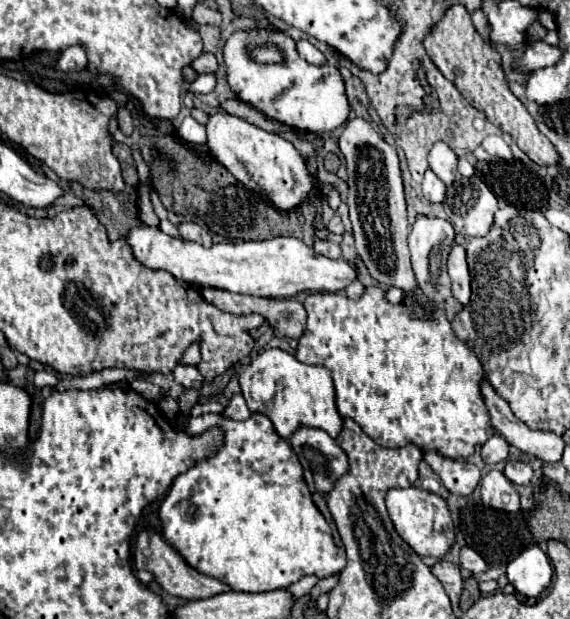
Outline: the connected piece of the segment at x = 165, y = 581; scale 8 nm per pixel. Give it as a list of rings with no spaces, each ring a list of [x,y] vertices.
[[[146,528],[146,530],[140,530],[138,532],[138,538],[136,538],[136,548],[134,548],[134,566],[138,570],[148,570],[154,574],[156,582],[170,594],[174,596],[182,596],[186,600],[202,600],[202,598],[210,598],[214,594],[220,594],[220,592],[228,592],[230,588],[212,578],[212,576],[206,576],[198,570],[194,570],[192,566],[186,564],[186,560],[162,538],[160,532],[154,532],[152,528]]]

